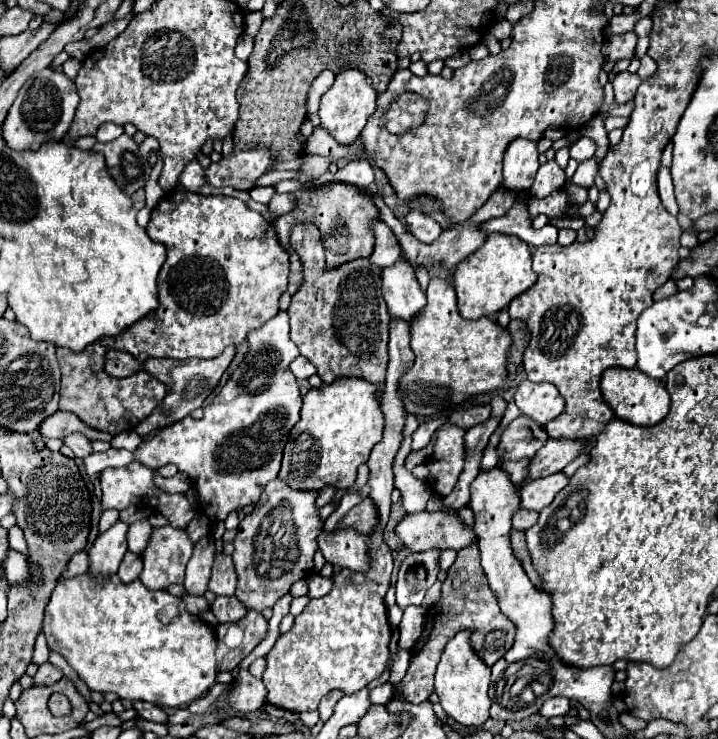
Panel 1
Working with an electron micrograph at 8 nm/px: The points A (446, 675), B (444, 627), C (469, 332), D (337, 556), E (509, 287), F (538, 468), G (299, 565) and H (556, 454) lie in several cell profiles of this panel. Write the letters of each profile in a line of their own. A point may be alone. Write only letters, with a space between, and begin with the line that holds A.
A
B
C
D
E
F H
G

